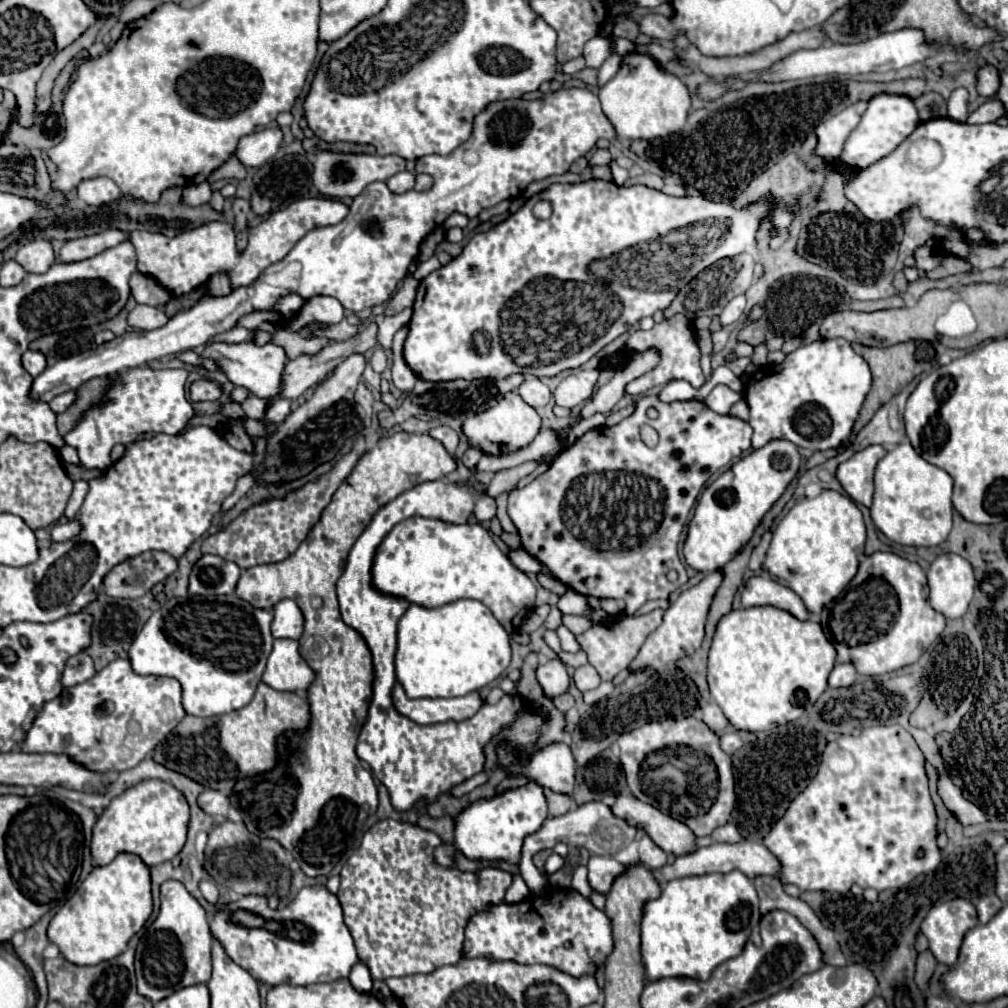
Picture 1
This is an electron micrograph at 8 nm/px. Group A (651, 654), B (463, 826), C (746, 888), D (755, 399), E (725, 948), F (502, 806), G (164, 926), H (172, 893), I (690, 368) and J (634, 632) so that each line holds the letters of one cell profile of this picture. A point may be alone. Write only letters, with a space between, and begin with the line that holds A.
A
B F
C E
D
G H
I
J

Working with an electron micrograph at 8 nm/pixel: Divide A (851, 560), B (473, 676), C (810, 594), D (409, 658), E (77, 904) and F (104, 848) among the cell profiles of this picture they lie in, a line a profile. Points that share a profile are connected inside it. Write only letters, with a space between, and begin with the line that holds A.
A C
B D
E
F

